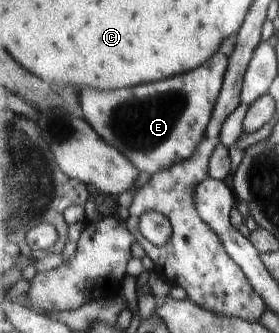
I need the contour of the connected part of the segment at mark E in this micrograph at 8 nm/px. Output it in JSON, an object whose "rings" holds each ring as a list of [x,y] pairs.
{"rings":[[[219,51],[203,67],[159,83],[145,83],[117,91],[85,87],[78,109],[95,131],[126,154],[137,169],[155,176],[191,159],[207,138],[207,129],[214,119],[230,63],[230,57]]]}

